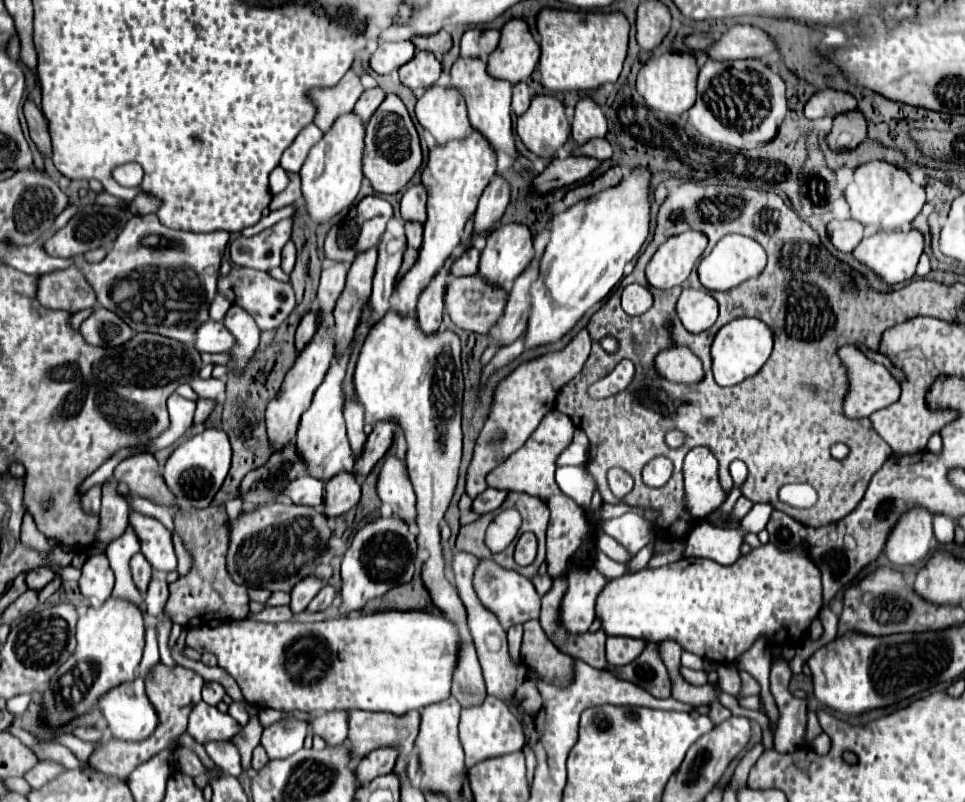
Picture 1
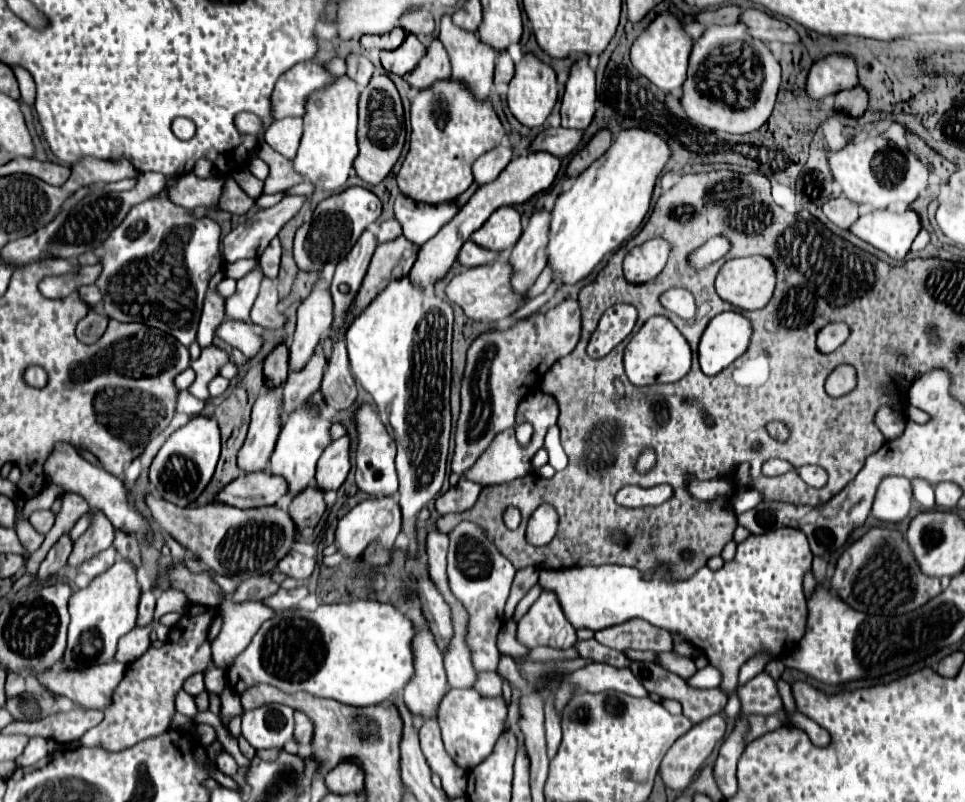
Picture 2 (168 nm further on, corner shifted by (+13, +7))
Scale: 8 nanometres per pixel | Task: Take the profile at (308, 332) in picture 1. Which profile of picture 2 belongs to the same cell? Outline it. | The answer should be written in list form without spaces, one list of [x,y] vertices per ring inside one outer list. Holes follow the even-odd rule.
[[[279,344],[267,358],[263,364],[263,376],[265,376],[265,386],[273,388],[273,386],[281,386],[287,380],[287,360],[289,360],[289,352],[285,344]]]

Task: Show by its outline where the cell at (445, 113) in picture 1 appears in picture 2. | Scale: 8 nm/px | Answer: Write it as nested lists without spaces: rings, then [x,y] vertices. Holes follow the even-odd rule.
[[[435,36],[431,40],[431,44],[427,46],[427,52],[421,58],[421,62],[417,64],[417,68],[409,74],[407,82],[415,90],[419,90],[419,88],[425,88],[425,86],[433,84],[439,78],[449,78],[449,76],[451,76],[449,54],[447,54],[445,46],[441,44],[441,40]]]

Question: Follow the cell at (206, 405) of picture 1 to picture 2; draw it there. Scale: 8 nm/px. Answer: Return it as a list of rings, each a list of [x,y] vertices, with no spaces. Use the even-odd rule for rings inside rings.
[[[215,344],[203,348],[203,350],[201,350],[201,356],[199,356],[195,362],[191,362],[191,368],[195,370],[197,378],[195,378],[193,386],[189,388],[189,392],[191,392],[193,396],[197,396],[199,400],[207,400],[207,398],[209,398],[209,390],[207,390],[209,382],[219,374],[219,368],[221,368],[223,364],[227,364],[229,358],[231,358],[229,352],[221,350],[221,348],[215,346]]]

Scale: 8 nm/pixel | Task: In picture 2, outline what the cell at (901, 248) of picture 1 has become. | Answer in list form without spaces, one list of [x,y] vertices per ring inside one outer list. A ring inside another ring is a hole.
[[[859,204],[859,220],[851,232],[875,248],[887,252],[895,260],[903,260],[921,230],[921,220],[915,210],[903,214],[889,210],[869,210]]]

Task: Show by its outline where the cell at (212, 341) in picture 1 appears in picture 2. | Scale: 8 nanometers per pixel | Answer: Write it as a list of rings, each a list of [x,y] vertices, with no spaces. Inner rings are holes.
[[[227,320],[223,322],[217,332],[219,338],[223,338],[225,342],[229,342],[233,348],[241,350],[247,358],[257,356],[257,352],[261,350],[261,334],[255,330],[253,322],[237,322],[237,320]]]

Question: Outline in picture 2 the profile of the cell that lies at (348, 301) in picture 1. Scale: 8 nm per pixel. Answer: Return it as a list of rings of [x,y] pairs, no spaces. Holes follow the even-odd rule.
[[[321,340],[321,344],[317,346],[313,358],[309,360],[309,364],[301,372],[289,374],[285,384],[283,384],[281,422],[285,422],[289,418],[289,414],[293,414],[293,410],[297,410],[297,406],[301,406],[301,402],[305,402],[313,392],[319,390],[325,364],[327,364],[325,340]]]

